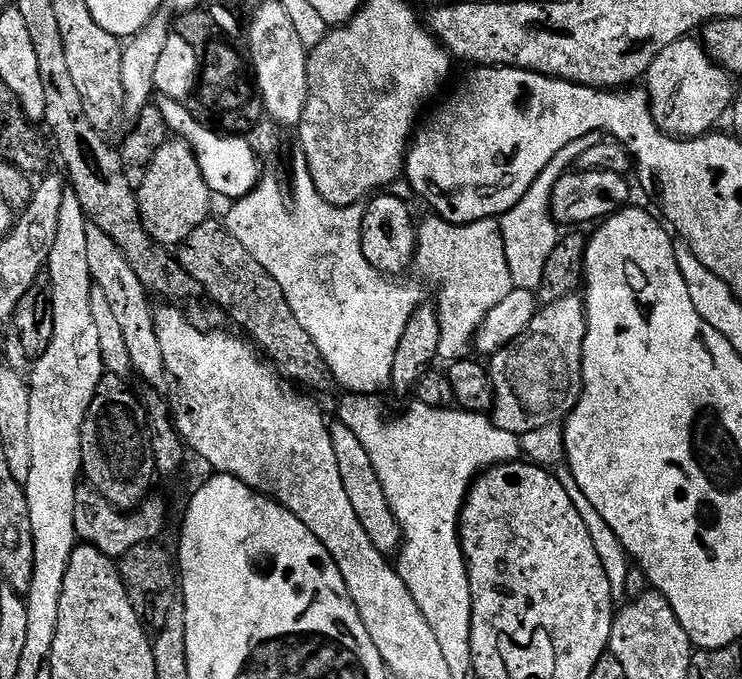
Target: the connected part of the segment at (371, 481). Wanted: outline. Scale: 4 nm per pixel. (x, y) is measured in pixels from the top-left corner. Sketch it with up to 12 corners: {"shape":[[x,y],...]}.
{"shape":[[339,422],[334,458],[358,522],[379,552],[399,553],[400,524],[370,454]]}

